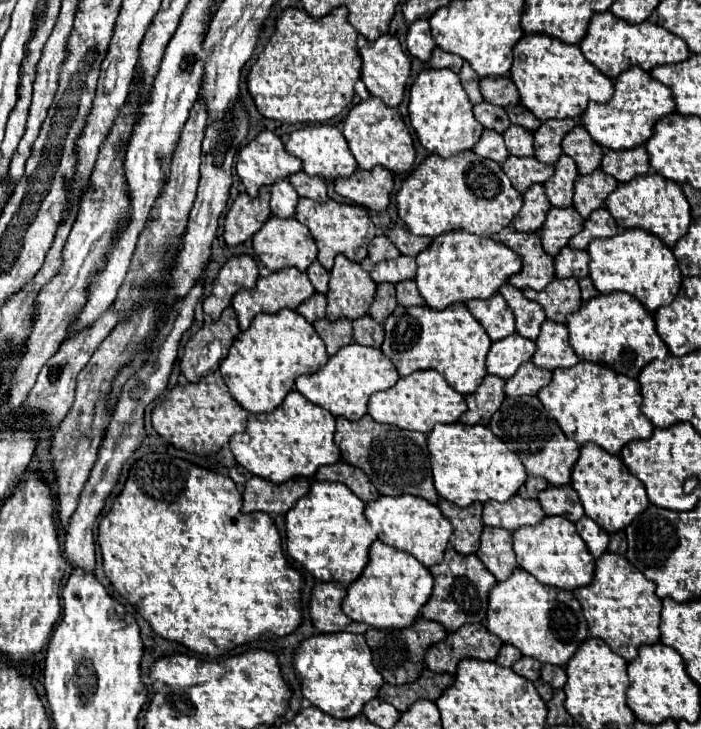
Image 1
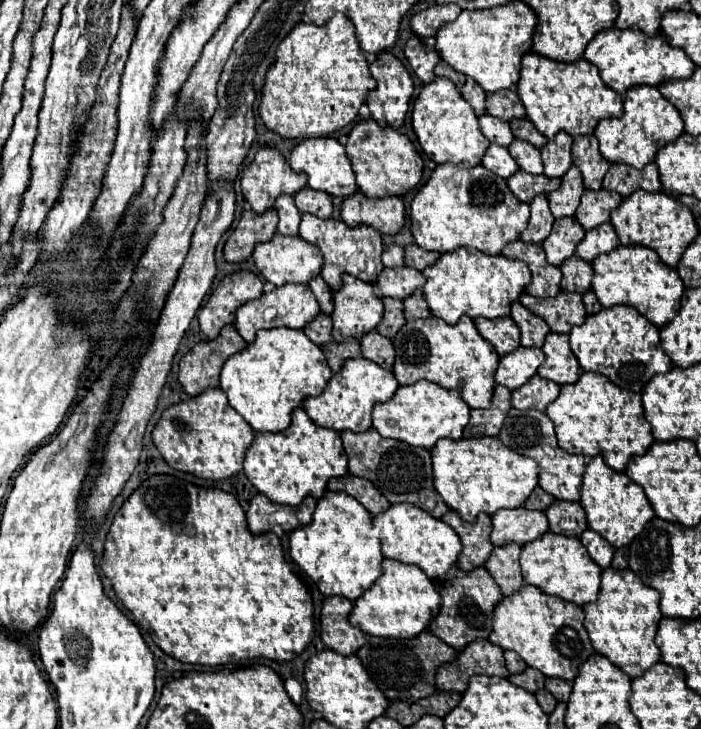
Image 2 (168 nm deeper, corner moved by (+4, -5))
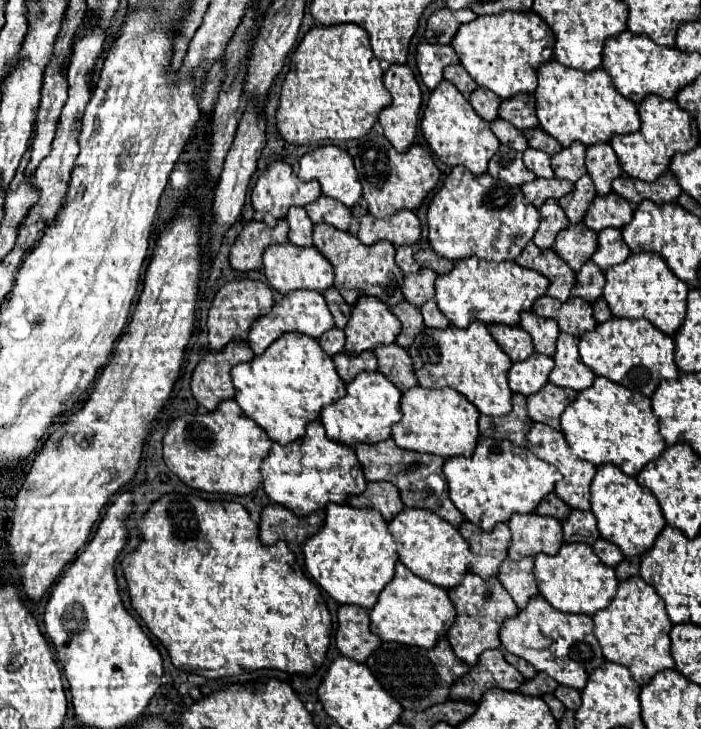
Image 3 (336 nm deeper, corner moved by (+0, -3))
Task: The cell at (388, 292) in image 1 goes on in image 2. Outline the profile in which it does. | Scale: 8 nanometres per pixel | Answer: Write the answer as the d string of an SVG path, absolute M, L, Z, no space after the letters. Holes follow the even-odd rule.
M383 298L383 306L385 306L385 314L377 326L377 332L381 336L393 338L393 334L397 334L397 330L405 324L403 302L397 298Z

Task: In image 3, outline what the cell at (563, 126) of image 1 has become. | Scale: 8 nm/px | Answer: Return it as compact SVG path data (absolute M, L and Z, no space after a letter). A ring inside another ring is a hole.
M573 144L573 148L563 148L557 156L551 156L555 178L577 182L581 176L585 176L585 150L587 148L583 144Z

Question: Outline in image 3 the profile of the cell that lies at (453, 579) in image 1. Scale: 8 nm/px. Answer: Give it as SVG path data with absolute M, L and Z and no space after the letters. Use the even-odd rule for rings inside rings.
M467 572L465 580L457 588L449 590L449 598L457 608L457 618L451 630L447 632L447 638L453 644L453 652L469 666L475 666L481 652L501 646L499 630L507 618L519 614L519 608L497 578L483 580L473 572Z

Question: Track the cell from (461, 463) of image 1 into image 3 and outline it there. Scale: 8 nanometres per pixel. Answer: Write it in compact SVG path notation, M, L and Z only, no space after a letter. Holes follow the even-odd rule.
M481 438L475 454L471 458L463 458L463 456L455 456L453 460L447 460L443 466L443 472L447 476L447 484L449 484L449 496L453 500L453 504L463 512L463 516L473 522L475 526L491 532L495 528L495 524L499 522L509 522L509 518L513 514L531 514L537 510L539 502L555 490L555 484L563 478L561 472L557 468L553 468L551 464L547 464L545 460L537 458L529 448L519 448L515 444L511 444L509 440L495 440L495 438Z

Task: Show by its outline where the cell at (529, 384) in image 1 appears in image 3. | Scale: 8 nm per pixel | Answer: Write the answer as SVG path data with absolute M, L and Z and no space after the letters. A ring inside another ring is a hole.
M545 384L545 388L537 392L537 396L527 398L527 410L529 410L531 420L547 424L553 430L561 432L561 424L559 424L561 414L577 398L577 394L579 394L577 390Z

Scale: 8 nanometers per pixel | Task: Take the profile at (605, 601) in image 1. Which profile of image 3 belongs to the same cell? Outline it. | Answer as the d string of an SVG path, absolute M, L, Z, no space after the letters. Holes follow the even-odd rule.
M641 576L619 582L613 602L603 612L597 612L593 622L595 636L603 648L603 656L609 662L627 666L637 684L645 686L657 672L675 668L669 642L673 622L665 612L663 600L657 596L657 592L653 592L653 588L649 588L649 584L645 584L645 580L641 580Z

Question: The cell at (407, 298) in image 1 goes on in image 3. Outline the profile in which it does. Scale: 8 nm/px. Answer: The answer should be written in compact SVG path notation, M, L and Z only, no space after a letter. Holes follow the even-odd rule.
M435 300L425 302L421 306L421 314L423 314L423 320L425 320L427 328L449 328L451 326L451 322L445 318L445 314L437 308Z

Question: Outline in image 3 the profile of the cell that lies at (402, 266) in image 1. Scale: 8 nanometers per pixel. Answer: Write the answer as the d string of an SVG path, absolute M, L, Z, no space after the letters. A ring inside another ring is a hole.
M423 268L417 274L405 274L405 282L403 282L405 300L415 306L423 306L427 300L435 296L435 278L437 272L431 268Z

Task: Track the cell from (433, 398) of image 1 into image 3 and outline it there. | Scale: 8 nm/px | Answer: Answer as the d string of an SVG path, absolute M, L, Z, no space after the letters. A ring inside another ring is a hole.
M415 386L405 390L401 396L403 418L393 426L393 440L407 450L437 454L441 458L453 456L471 456L477 440L479 440L479 412L453 388L443 390L427 390L423 386Z

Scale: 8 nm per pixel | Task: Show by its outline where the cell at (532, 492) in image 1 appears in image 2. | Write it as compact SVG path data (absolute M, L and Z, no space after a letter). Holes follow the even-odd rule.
M539 486L531 492L531 496L525 500L525 508L529 510L545 510L555 498L551 494L547 494L545 490L541 490Z

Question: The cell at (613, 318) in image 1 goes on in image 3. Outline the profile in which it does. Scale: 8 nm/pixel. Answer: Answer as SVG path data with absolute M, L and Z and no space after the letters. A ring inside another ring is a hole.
M615 318L599 324L593 332L585 332L579 342L581 360L595 372L617 384L637 390L643 396L651 396L661 380L677 380L679 368L675 366L675 342L657 330L649 320L625 320Z

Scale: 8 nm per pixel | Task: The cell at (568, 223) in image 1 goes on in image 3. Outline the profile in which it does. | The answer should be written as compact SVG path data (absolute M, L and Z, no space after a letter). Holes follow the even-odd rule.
M569 224L557 234L555 252L567 260L577 272L597 250L597 232L585 228L585 224Z

